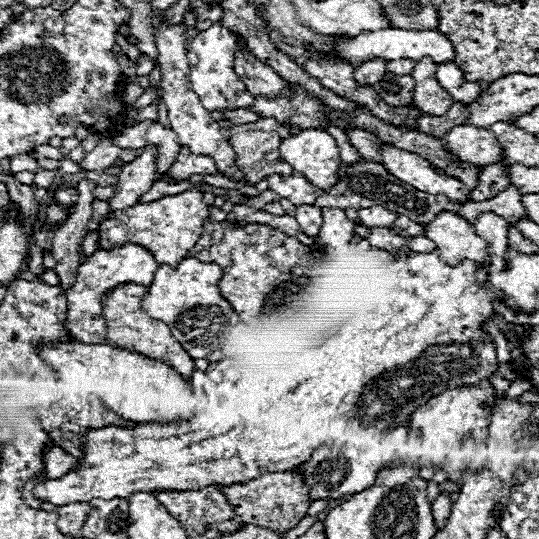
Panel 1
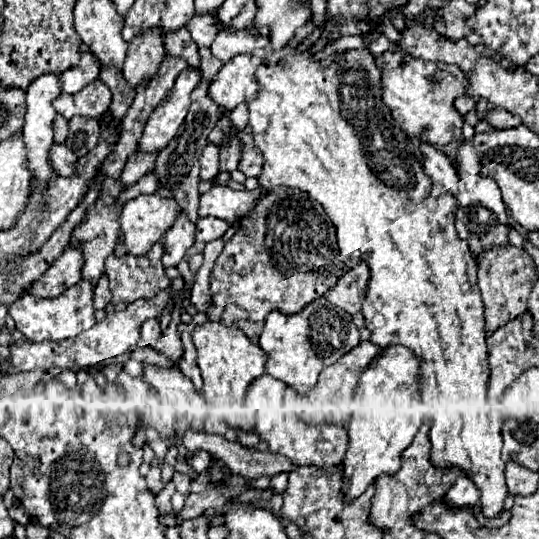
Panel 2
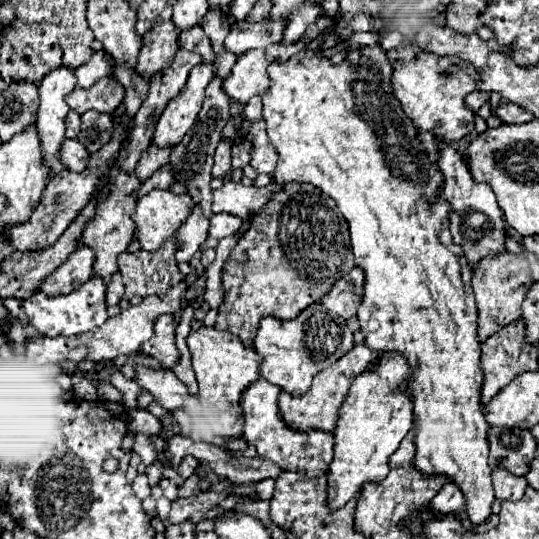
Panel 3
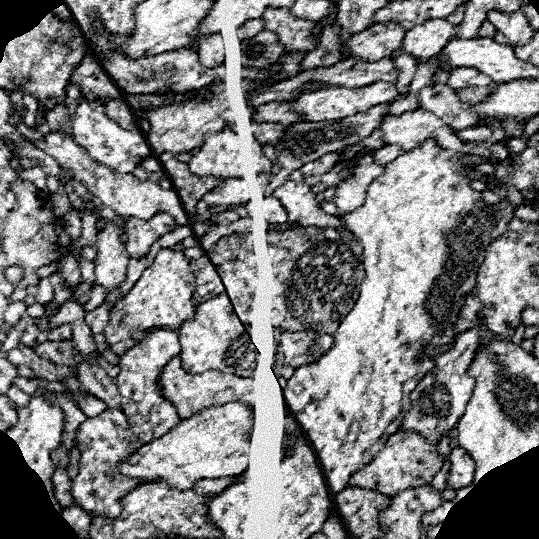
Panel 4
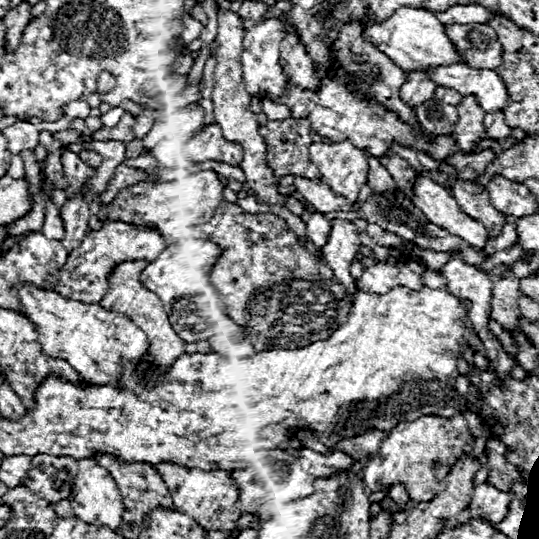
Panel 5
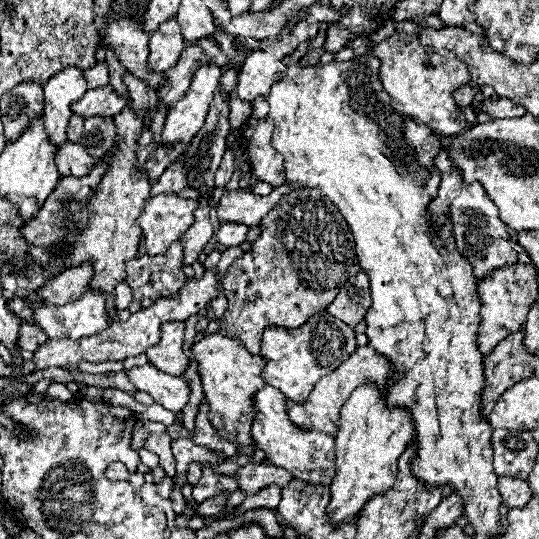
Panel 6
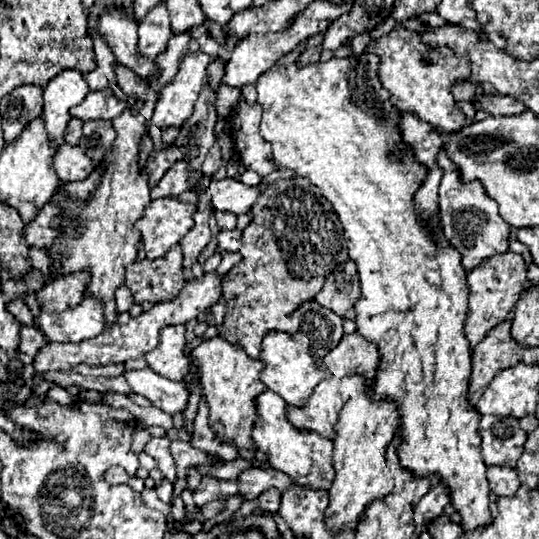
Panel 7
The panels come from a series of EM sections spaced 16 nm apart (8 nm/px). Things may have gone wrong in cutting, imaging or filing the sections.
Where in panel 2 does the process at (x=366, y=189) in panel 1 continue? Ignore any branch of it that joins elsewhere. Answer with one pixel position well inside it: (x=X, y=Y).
(x=178, y=168)

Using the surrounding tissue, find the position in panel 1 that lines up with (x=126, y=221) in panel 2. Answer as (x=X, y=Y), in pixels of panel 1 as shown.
(x=312, y=136)

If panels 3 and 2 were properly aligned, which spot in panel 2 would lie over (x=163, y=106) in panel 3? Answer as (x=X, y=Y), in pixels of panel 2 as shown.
(x=150, y=111)

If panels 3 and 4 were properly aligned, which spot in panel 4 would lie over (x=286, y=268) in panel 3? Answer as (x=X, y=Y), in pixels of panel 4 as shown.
(x=283, y=283)

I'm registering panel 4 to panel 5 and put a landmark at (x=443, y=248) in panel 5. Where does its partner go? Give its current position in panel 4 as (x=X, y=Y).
(x=371, y=125)

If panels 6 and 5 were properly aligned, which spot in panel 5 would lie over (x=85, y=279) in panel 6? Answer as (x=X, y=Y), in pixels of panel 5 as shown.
(x=298, y=77)

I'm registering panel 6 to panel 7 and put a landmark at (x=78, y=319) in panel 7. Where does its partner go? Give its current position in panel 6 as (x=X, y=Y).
(x=78, y=315)

